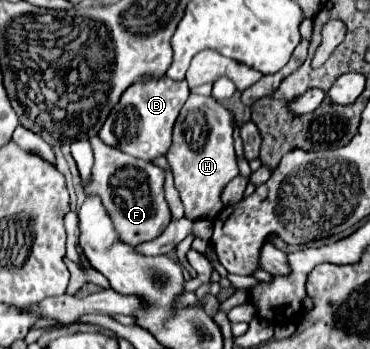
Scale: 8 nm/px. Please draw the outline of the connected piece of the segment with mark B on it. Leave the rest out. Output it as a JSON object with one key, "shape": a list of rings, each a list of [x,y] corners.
{"shape":[[[167,76],[159,80],[145,80],[145,84],[133,84],[127,88],[119,100],[119,104],[111,110],[107,116],[99,138],[107,146],[115,146],[125,154],[131,154],[135,158],[143,158],[147,162],[165,156],[171,148],[171,136],[173,136],[173,124],[177,120],[179,110],[183,108],[185,100],[189,96],[189,86],[185,80],[175,82]]]}

